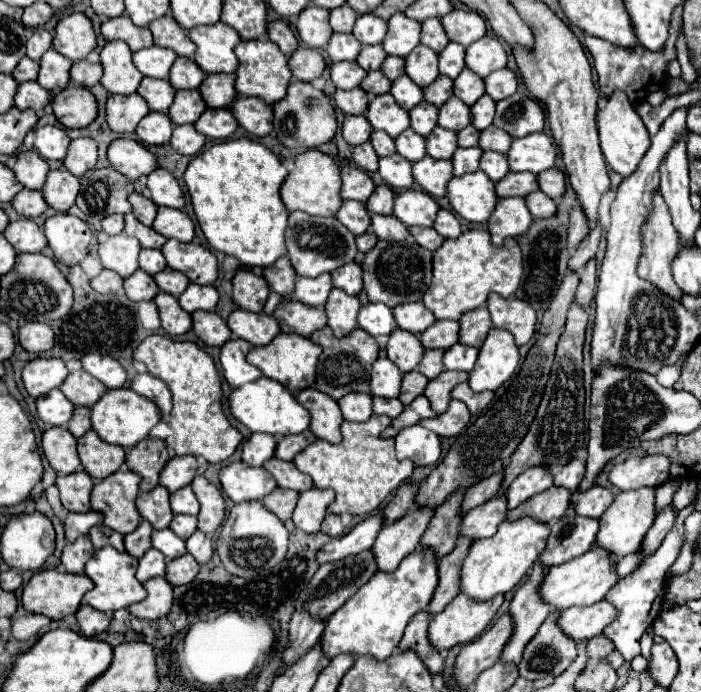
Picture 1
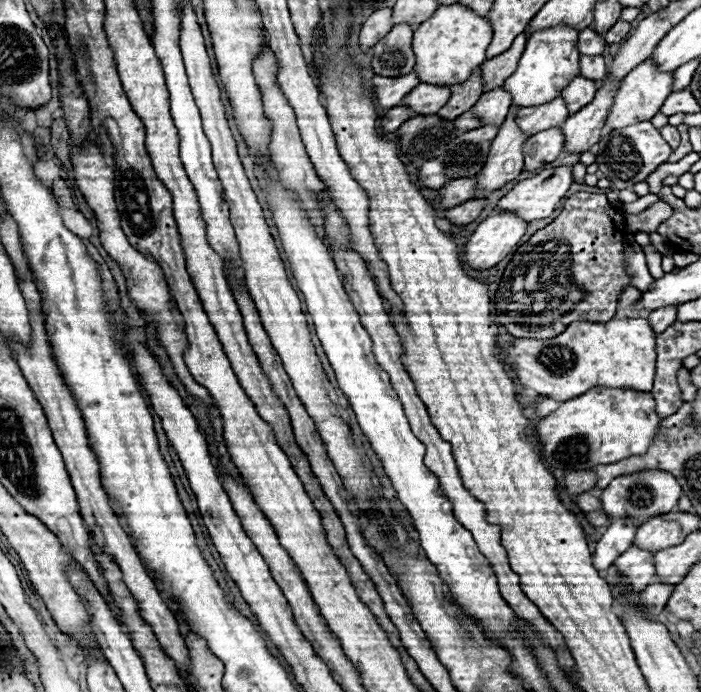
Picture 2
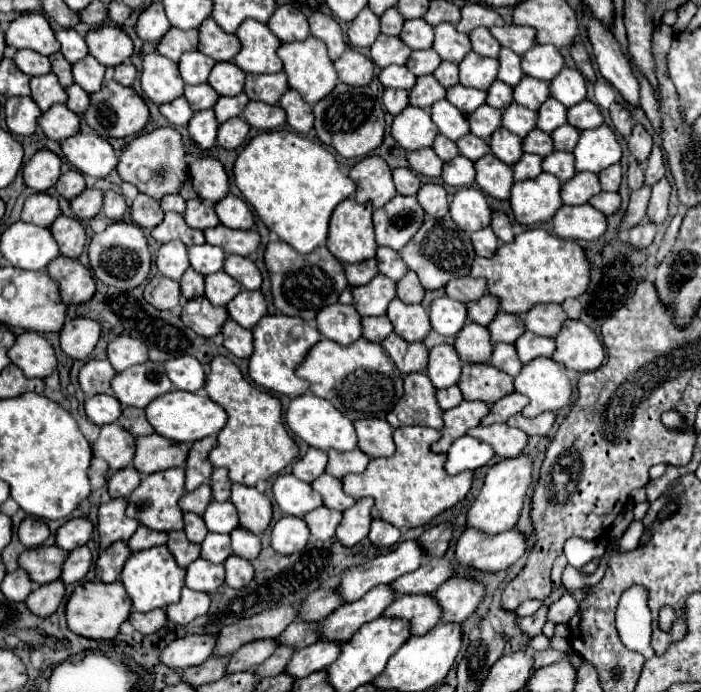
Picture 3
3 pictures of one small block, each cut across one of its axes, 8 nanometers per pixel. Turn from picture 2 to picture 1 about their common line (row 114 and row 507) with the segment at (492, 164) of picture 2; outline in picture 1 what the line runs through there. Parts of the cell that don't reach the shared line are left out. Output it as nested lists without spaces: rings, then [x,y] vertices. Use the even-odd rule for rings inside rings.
[[[534,466],[528,468],[526,472],[522,472],[508,488],[506,492],[506,500],[508,500],[508,508],[516,508],[518,504],[522,504],[524,500],[532,498],[534,494],[540,494],[544,490],[548,490],[552,486],[552,474],[548,468],[544,466]]]

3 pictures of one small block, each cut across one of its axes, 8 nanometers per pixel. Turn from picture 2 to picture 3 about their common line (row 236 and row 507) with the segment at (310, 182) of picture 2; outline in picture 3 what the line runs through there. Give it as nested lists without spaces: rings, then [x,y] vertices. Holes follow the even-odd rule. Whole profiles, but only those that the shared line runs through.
[[[320,506],[320,508],[316,508],[316,512],[310,512],[308,516],[304,516],[304,520],[306,520],[306,524],[310,528],[310,534],[314,538],[328,540],[336,532],[336,526],[342,520],[342,512],[326,508],[326,506]]]

